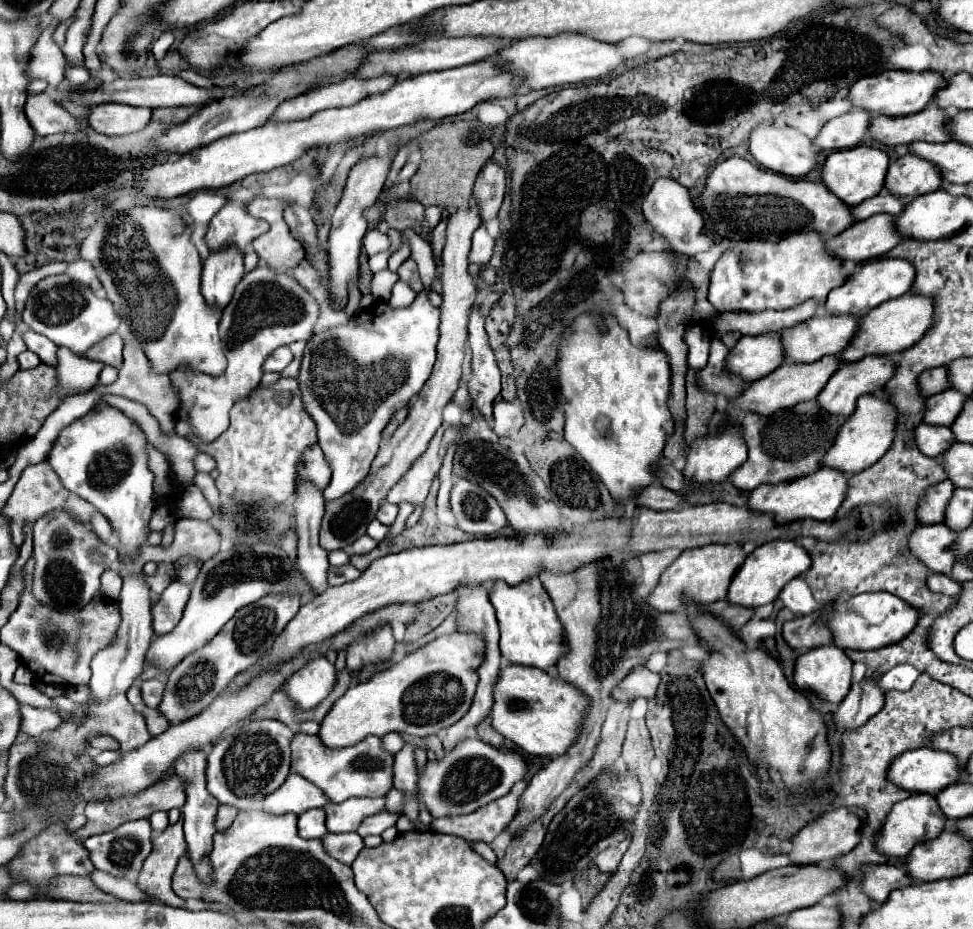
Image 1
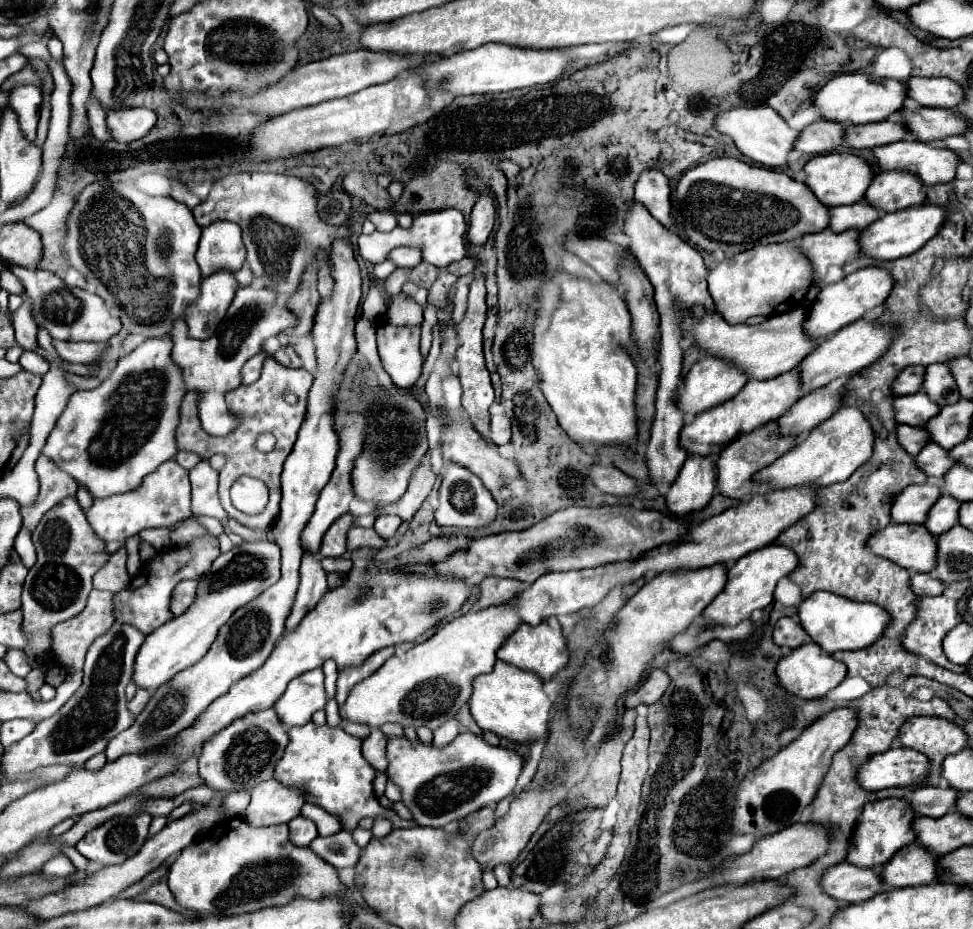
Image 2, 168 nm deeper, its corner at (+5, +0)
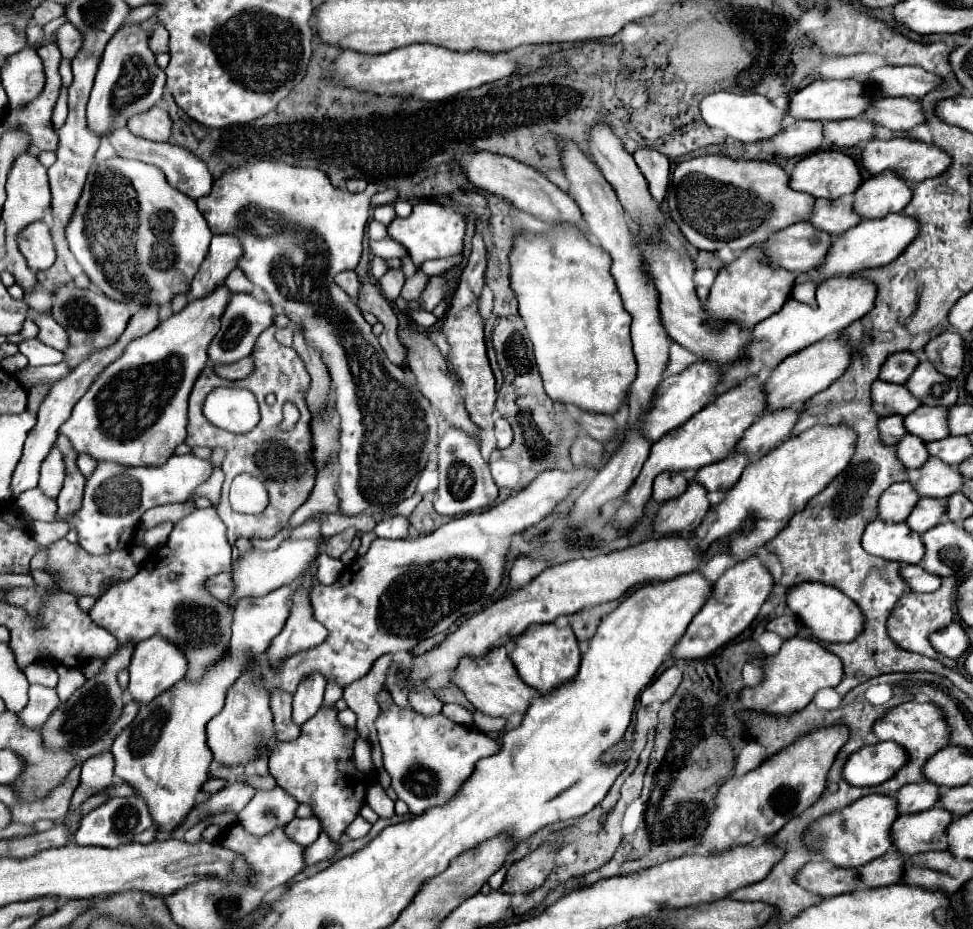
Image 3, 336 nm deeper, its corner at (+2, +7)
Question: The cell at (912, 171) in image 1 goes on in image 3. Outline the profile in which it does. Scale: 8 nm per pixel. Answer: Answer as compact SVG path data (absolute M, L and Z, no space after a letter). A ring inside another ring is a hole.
M883 173L883 177L869 177L855 191L853 209L863 219L881 219L881 217L887 217L889 213L903 211L907 201L911 201L911 187L903 185L903 181L899 181L899 177L891 177L891 173Z

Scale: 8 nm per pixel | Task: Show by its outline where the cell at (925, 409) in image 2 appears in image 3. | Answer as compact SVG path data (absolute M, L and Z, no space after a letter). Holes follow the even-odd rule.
M873 381L871 385L871 401L873 401L873 411L881 417L889 415L907 415L913 413L919 407L919 401L907 393L905 385L895 385L895 383L885 383L885 381Z

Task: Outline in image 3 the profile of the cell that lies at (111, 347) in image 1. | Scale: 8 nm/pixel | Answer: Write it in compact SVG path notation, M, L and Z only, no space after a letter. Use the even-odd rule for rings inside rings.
M47 311L47 313L33 313L33 321L35 321L35 325L39 327L39 335L37 335L37 339L39 341L43 341L45 345L49 345L49 347L55 347L55 349L59 349L59 351L65 351L67 349L67 333L65 333L65 329L51 317L51 311Z

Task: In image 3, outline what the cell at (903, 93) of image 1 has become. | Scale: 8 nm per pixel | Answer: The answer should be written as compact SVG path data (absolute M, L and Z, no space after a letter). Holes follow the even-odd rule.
M843 79L843 81L813 81L805 89L797 91L791 97L787 115L795 119L809 119L809 121L835 121L835 119L851 119L859 117L863 109L871 103L869 89L855 81L855 79Z

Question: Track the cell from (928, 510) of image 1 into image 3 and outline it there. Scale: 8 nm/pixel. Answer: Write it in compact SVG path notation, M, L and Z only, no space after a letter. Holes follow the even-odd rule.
M895 483L879 497L879 519L887 523L901 523L915 507L915 501L919 501L919 497L915 497L911 483Z

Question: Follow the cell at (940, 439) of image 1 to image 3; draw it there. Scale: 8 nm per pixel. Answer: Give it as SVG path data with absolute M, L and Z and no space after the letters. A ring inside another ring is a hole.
M889 415L879 419L879 437L885 445L895 445L903 435L905 435L903 419L899 415Z

